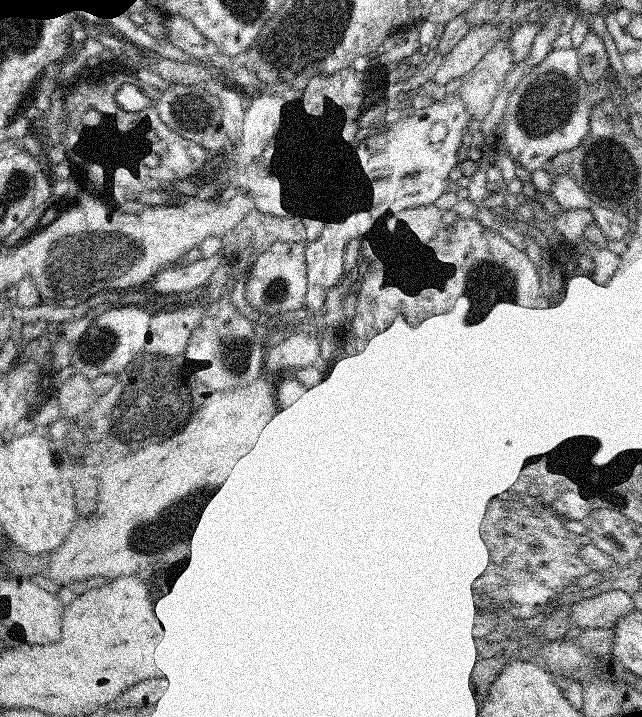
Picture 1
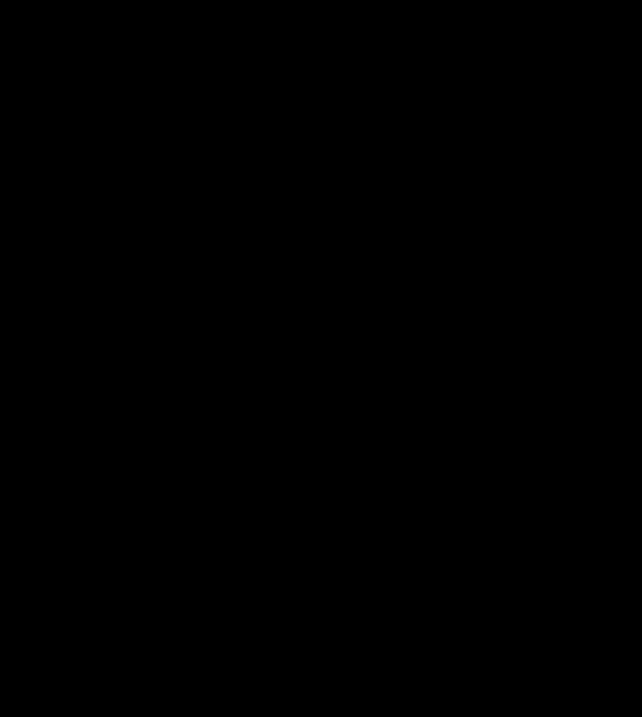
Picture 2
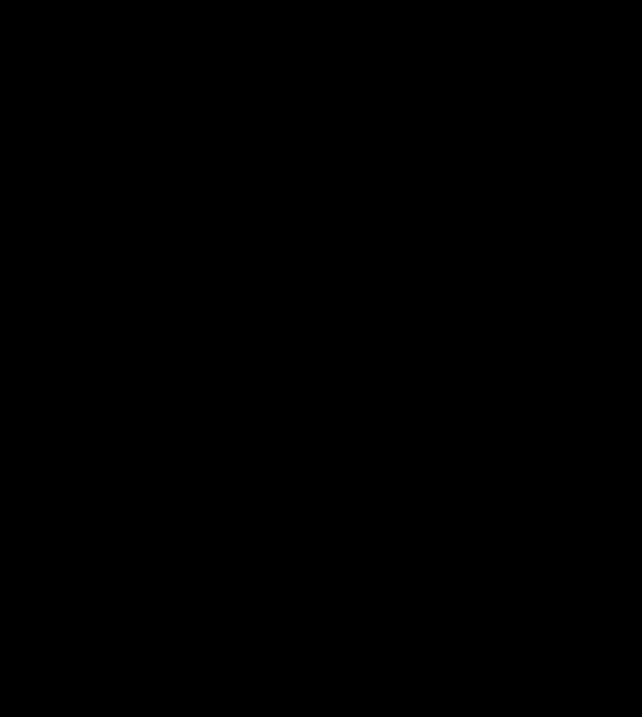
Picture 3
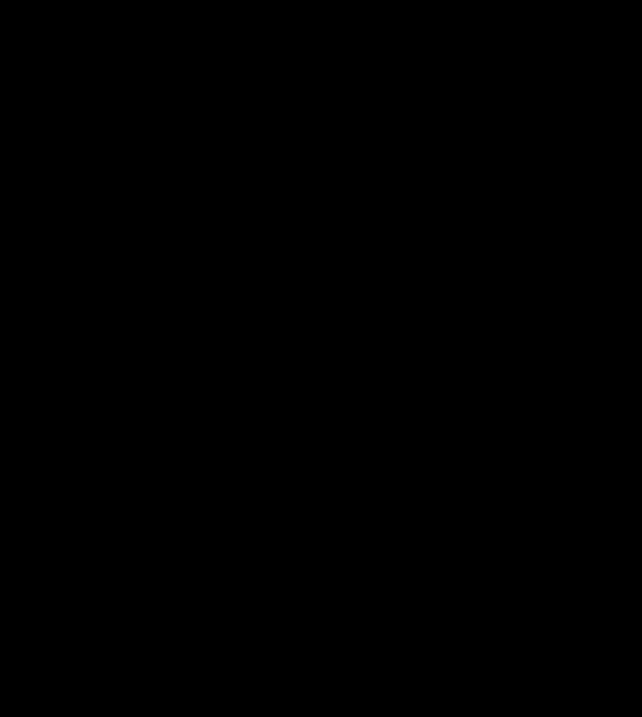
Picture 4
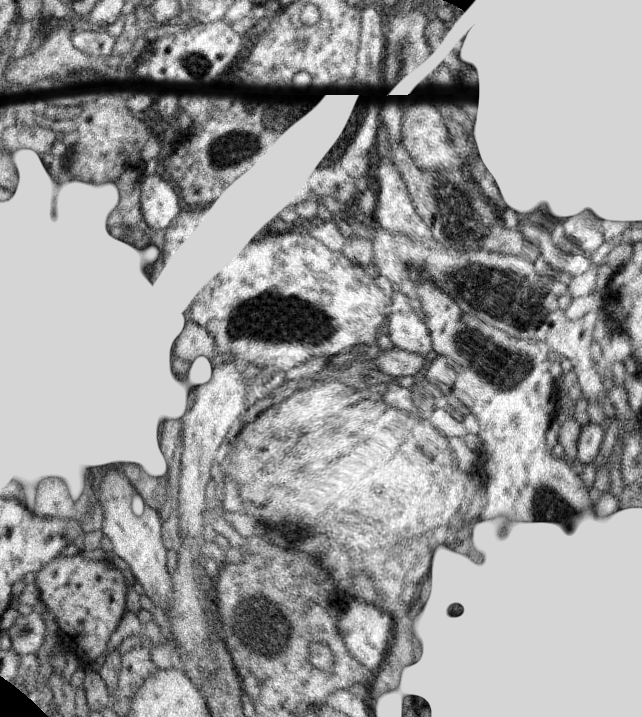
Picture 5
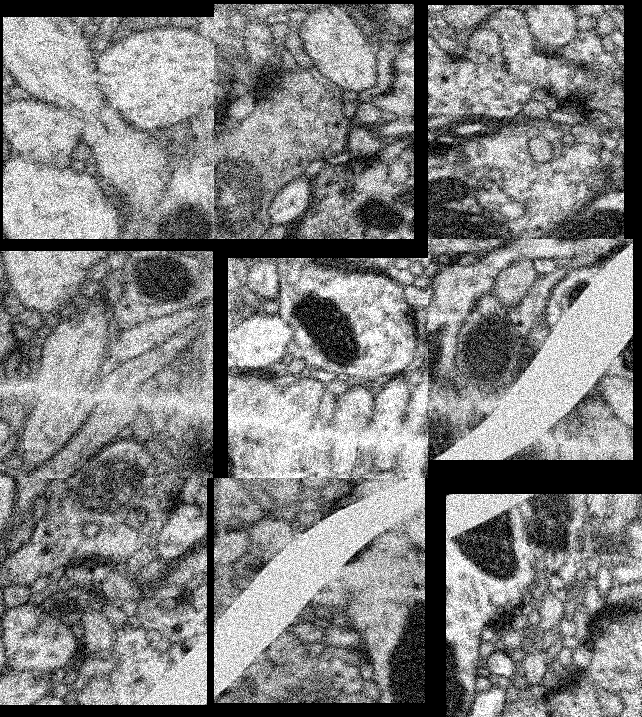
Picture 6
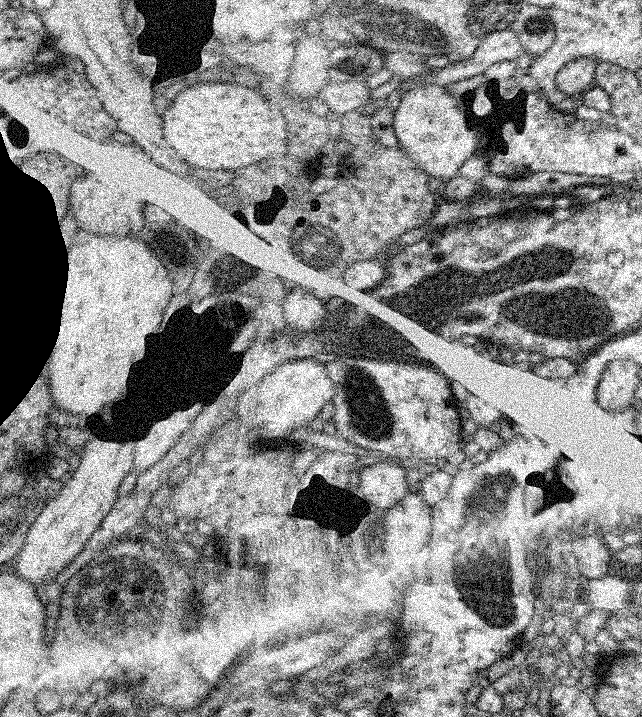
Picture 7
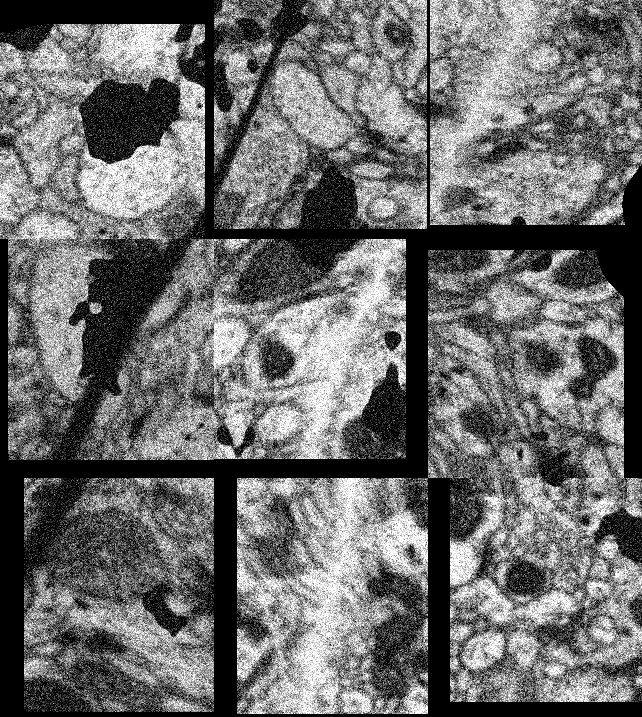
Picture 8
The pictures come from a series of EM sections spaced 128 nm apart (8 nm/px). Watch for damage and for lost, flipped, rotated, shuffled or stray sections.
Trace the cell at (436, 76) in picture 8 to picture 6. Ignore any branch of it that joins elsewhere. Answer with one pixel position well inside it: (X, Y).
(462, 14)

